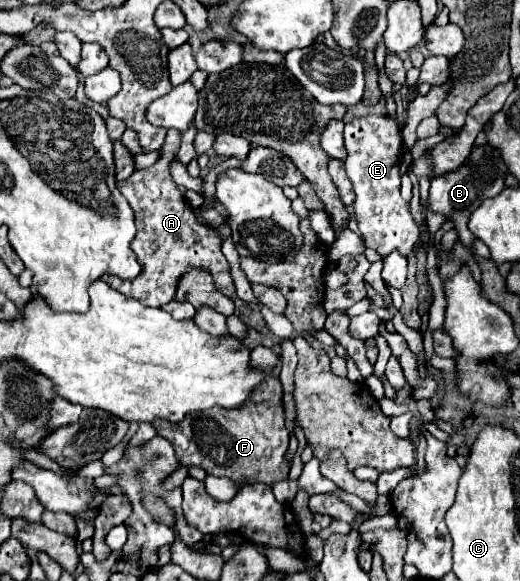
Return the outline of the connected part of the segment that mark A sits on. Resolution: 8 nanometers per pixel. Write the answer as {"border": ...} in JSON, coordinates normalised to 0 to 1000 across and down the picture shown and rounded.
{"border":[[[325,222],[317,250],[310,256],[306,281],[296,281],[283,291],[260,294],[248,308],[229,312],[225,322],[248,346],[248,353],[260,363],[260,387],[263,404],[256,411],[256,432],[263,435],[263,449],[271,456],[271,470],[256,484],[233,484],[229,477],[202,473],[198,484],[206,484],[213,494],[221,494],[229,504],[256,511],[271,518],[283,528],[310,528],[337,511],[337,497],[344,487],[344,477],[360,470],[367,460],[390,460],[406,466],[410,484],[425,504],[452,515],[452,491],[444,484],[440,453],[433,439],[425,435],[425,411],[413,404],[413,398],[383,387],[375,380],[375,370],[367,367],[360,346],[352,343],[348,329],[340,325],[333,305],[329,305],[329,277],[337,263],[344,260],[348,229]]]}

